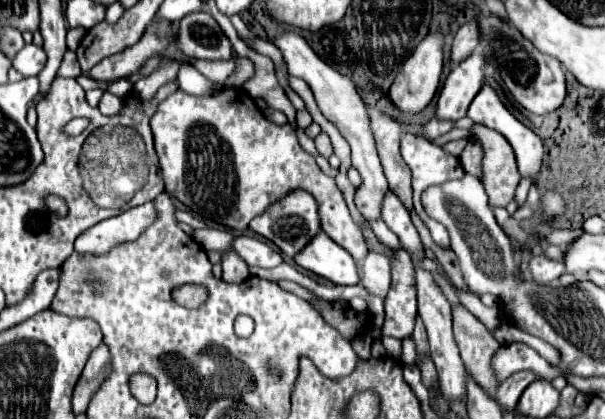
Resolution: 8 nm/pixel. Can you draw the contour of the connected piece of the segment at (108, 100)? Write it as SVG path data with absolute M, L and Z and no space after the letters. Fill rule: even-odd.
M104 92L104 96L100 98L100 102L98 102L98 108L100 108L100 112L104 114L104 116L114 116L118 110L120 110L120 100L118 100L118 96L114 96L114 94L110 94L110 92Z

